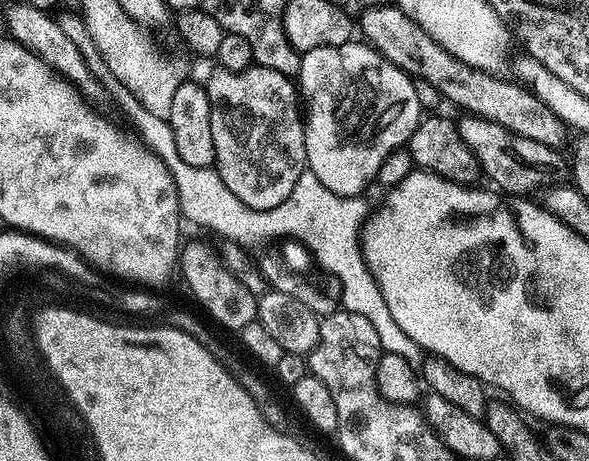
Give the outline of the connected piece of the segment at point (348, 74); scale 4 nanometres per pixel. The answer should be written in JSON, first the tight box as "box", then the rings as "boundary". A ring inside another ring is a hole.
{"box":[298,42,422,196],"boundary":[[[349,42],[342,46],[322,46],[318,50],[310,50],[309,52],[303,53],[300,57],[298,92],[302,97],[303,107],[306,109],[304,137],[306,138],[306,158],[308,159],[307,171],[312,172],[314,178],[318,178],[318,182],[322,182],[322,186],[326,186],[326,190],[334,190],[334,194],[338,194],[339,196],[360,196],[363,193],[363,188],[368,183],[371,185],[375,181],[376,175],[378,174],[378,166],[382,166],[386,154],[390,154],[395,148],[405,147],[422,119],[420,96],[416,93],[415,86],[417,87],[417,85],[414,83],[413,77],[409,76],[407,72],[403,72],[398,66],[390,63],[371,44],[367,42],[356,43]]]}

